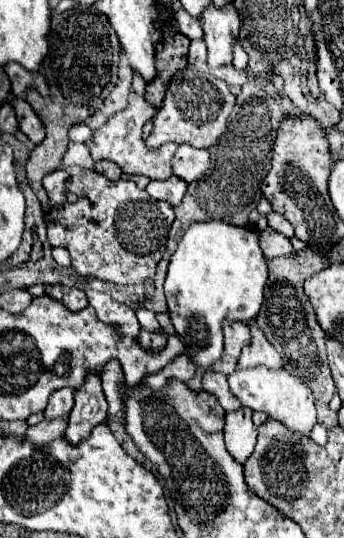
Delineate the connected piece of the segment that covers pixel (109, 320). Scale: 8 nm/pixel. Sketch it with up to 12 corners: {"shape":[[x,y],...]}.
{"shape":[[86,290],[96,316],[138,340],[140,322],[132,306],[98,290]]}

